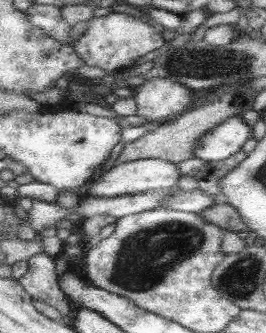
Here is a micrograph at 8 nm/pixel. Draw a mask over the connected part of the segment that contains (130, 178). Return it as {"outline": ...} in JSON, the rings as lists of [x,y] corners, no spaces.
{"outline":[[[144,157],[109,166],[98,180],[88,182],[83,196],[108,198],[164,190],[173,188],[179,177],[179,170],[174,163],[156,157]]]}

